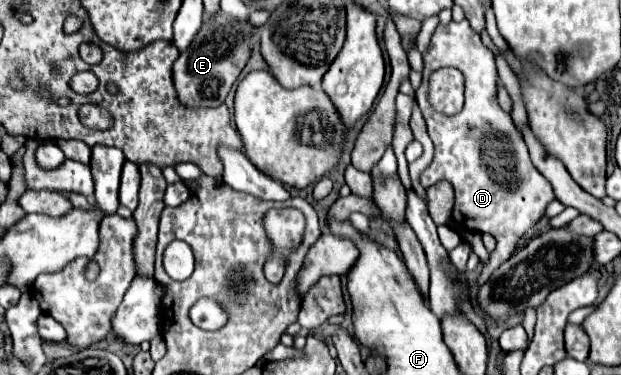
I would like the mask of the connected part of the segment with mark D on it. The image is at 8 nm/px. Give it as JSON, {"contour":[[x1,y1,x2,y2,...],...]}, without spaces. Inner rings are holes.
{"contour":[[468,21,438,25,432,37,432,47,424,55,422,85,416,91,416,101,434,143,434,159,420,173,420,185,430,187,442,179,450,181,456,191,452,213,454,223,468,231,492,233,496,239,496,249,484,263,478,285,486,283,494,269,516,253,520,237,542,219,546,205,554,199,550,183,532,165,522,135,514,127,510,115,500,109,496,95,498,71,492,49,482,43,480,35,472,31],[440,67,456,67,464,73,466,103,458,115,442,115,428,103,428,79]]}

